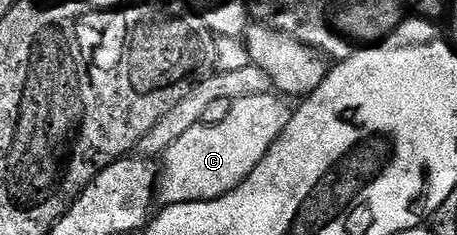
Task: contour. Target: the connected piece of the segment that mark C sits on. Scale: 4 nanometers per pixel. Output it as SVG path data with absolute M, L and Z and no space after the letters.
M278 93L262 94L261 96L245 96L231 104L229 116L221 120L221 124L202 124L189 128L185 136L181 136L161 155L161 165L157 170L157 198L163 206L185 204L186 202L204 202L225 196L237 188L261 164L265 152L285 132L285 124L289 124L292 107Z

